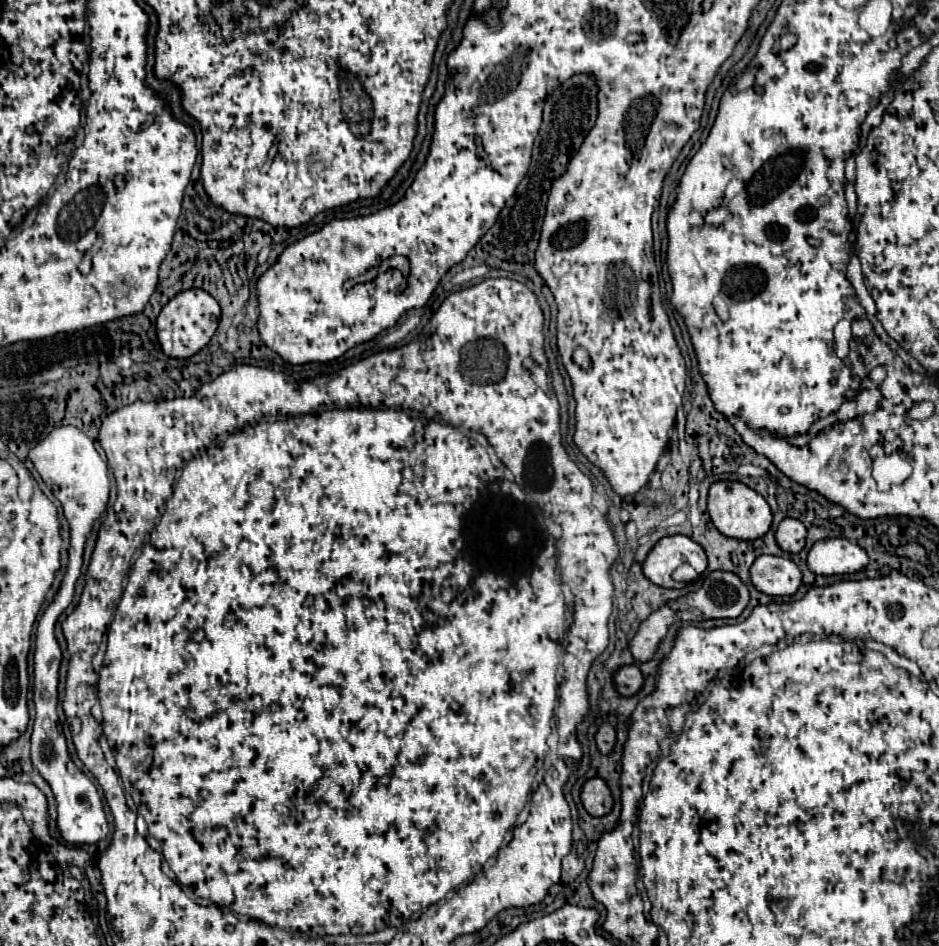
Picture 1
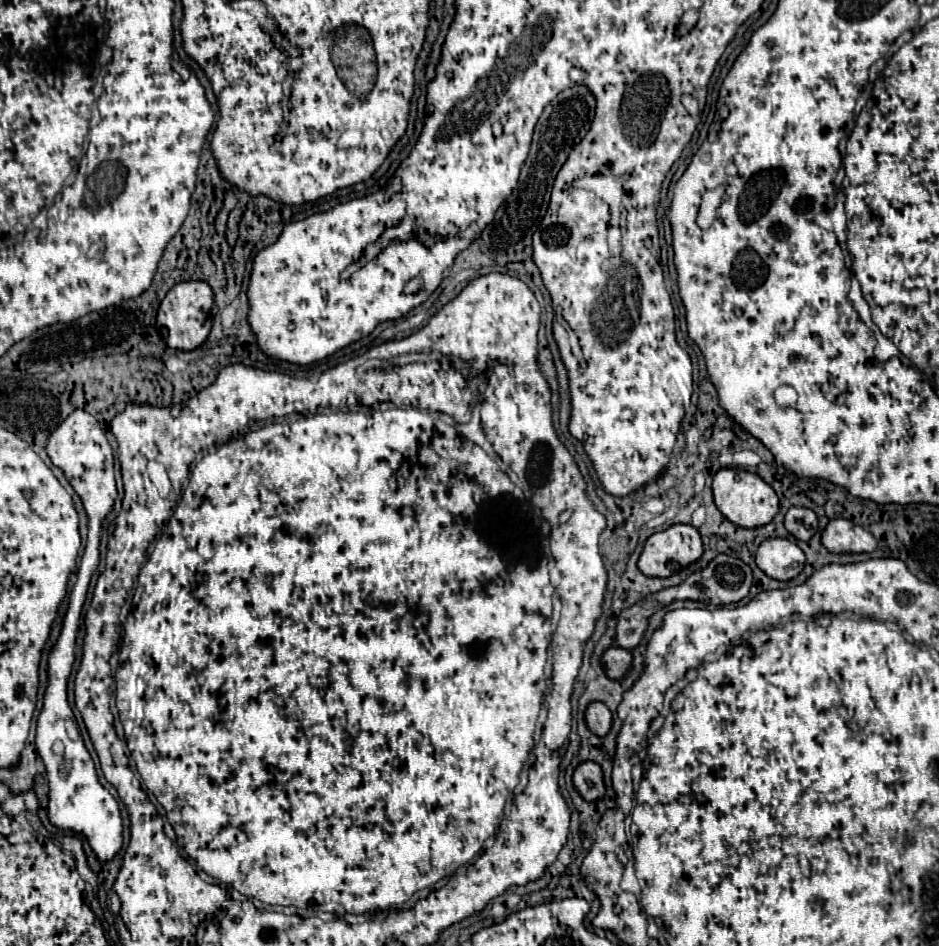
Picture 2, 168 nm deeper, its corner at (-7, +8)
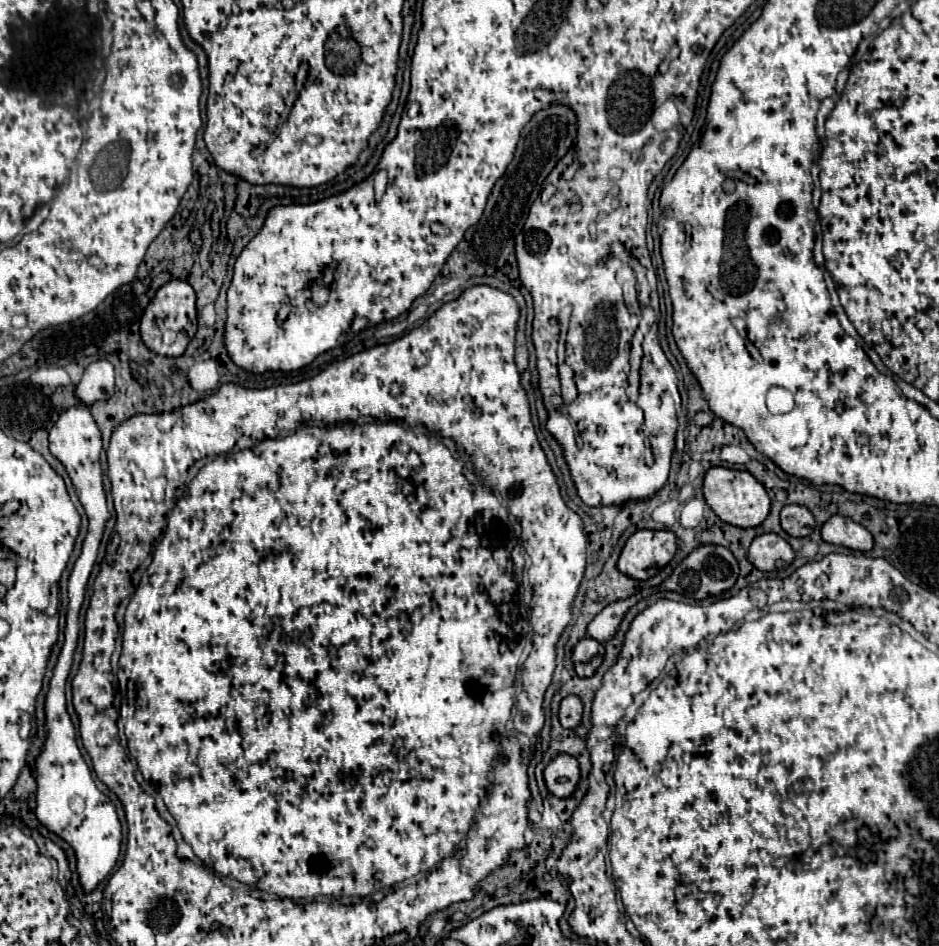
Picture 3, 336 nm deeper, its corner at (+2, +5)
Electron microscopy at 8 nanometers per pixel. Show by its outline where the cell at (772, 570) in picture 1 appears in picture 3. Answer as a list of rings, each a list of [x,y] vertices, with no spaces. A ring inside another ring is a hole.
[[[761,534],[751,542],[747,558],[757,570],[773,572],[783,566],[789,566],[795,558],[795,552],[781,536]]]

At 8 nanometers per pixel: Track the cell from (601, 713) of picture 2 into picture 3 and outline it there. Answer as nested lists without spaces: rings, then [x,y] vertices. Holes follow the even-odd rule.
[[[579,696],[563,698],[559,706],[559,720],[563,728],[577,728],[583,718],[583,702]]]

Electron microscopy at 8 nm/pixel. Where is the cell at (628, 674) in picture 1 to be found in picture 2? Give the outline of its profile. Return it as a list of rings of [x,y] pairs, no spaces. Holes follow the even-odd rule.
[[[614,645],[608,647],[602,653],[600,659],[602,659],[602,665],[604,665],[604,671],[606,671],[608,679],[620,679],[628,671],[628,667],[632,663],[630,651],[626,651],[622,647],[614,647]]]

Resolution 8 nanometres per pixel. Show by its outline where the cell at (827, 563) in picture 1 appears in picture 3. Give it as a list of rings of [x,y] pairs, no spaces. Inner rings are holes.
[[[831,516],[821,528],[821,538],[829,544],[845,546],[855,552],[867,552],[873,548],[873,536],[869,530],[843,516]]]

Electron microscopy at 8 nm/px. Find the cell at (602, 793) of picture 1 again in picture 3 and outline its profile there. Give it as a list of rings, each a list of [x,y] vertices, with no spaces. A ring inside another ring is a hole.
[[[561,754],[557,756],[547,768],[545,768],[545,782],[547,788],[557,796],[557,798],[569,798],[579,784],[581,778],[581,768],[577,758]]]

